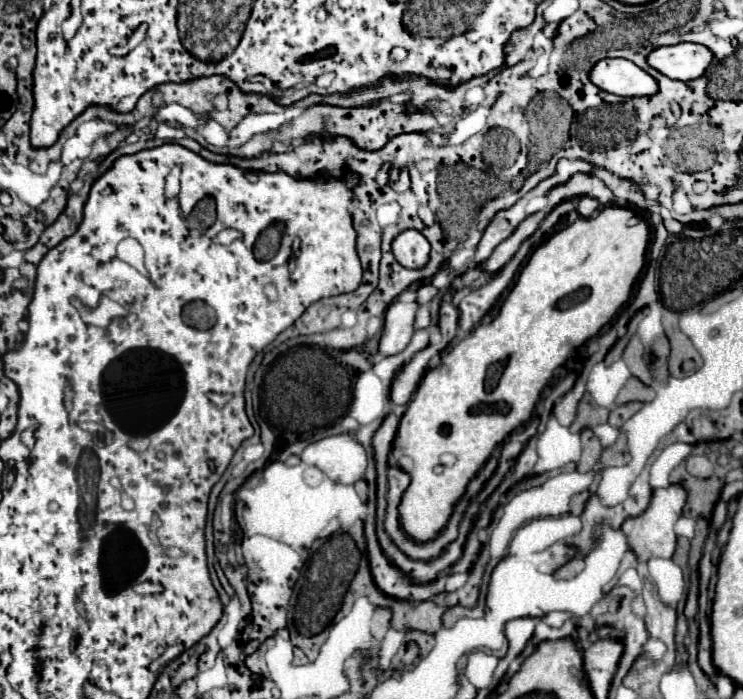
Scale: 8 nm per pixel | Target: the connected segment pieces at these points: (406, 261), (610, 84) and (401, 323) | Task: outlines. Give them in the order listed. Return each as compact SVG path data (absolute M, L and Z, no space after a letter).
M405 230L393 240L393 254L405 268L425 268L429 262L429 242L417 230Z
M605 58L591 70L591 80L601 90L607 90L625 98L653 96L659 92L659 84L653 76L641 70L631 60Z
M395 300L385 314L385 328L383 328L383 336L379 342L379 354L381 356L393 356L405 350L405 346L409 344L415 328L415 312L417 312L419 304L417 302L401 302Z

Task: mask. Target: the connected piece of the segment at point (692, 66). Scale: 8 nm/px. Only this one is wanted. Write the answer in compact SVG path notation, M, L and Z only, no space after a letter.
M683 42L675 46L663 46L647 56L647 62L673 80L697 80L705 74L713 60L713 52L695 42Z

